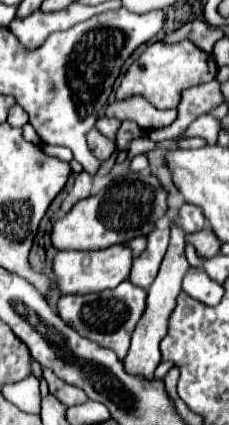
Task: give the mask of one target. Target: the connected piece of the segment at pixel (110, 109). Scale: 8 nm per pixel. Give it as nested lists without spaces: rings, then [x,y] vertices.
[[[134,95],[134,97],[128,97],[124,101],[110,103],[106,107],[106,113],[104,115],[106,117],[116,117],[120,121],[130,119],[130,121],[136,121],[142,129],[154,131],[154,129],[168,127],[176,119],[178,111],[176,109],[160,111],[152,103],[148,103],[142,95]]]

